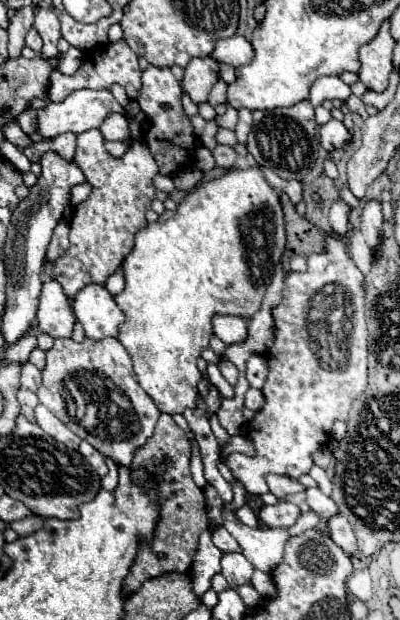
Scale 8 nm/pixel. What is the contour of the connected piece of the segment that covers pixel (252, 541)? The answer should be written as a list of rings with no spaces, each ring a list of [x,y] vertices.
[[[235,510],[233,512],[221,512],[223,514],[223,526],[229,530],[229,534],[241,544],[243,556],[251,562],[255,570],[261,570],[265,574],[273,572],[277,564],[283,560],[283,548],[289,538],[301,536],[301,532],[313,530],[319,522],[319,516],[311,510],[303,512],[301,518],[281,530],[265,530],[265,528],[249,528],[237,520]]]

